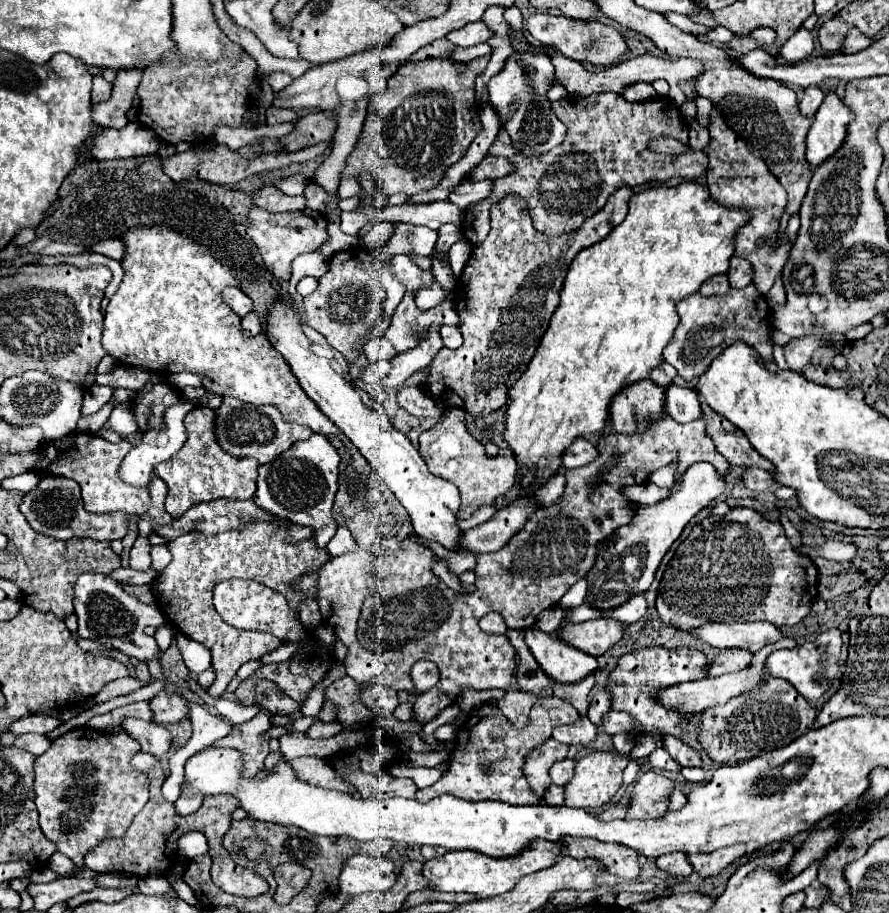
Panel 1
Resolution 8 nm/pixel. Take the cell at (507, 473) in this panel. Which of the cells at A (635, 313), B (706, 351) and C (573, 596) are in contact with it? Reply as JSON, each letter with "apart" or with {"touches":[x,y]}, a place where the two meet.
{"A":{"touches":[515,460]},"B":"apart","C":"apart"}

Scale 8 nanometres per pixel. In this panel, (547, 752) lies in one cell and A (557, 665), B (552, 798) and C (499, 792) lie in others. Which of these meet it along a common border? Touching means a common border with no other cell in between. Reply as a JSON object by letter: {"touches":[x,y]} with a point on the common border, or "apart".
{"A":"apart","B":{"touches":[544,792]},"C":{"touches":[523,773]}}

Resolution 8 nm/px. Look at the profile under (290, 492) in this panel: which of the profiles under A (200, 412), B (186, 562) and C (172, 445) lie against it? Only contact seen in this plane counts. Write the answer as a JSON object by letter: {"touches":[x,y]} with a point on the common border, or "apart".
{"A":{"touches":[256,481]},"B":{"touches":[317,545]},"C":"apart"}

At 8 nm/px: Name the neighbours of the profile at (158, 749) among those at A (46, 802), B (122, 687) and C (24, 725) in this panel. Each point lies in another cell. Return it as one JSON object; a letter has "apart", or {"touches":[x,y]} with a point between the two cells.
{"A":{"touches":[133,737]},"B":"apart","C":"apart"}

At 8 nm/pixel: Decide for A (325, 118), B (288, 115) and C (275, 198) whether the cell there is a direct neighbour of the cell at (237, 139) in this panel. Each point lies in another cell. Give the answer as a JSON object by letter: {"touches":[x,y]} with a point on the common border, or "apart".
{"A":{"touches":[288,132]},"B":{"touches":[279,123]},"C":"apart"}

